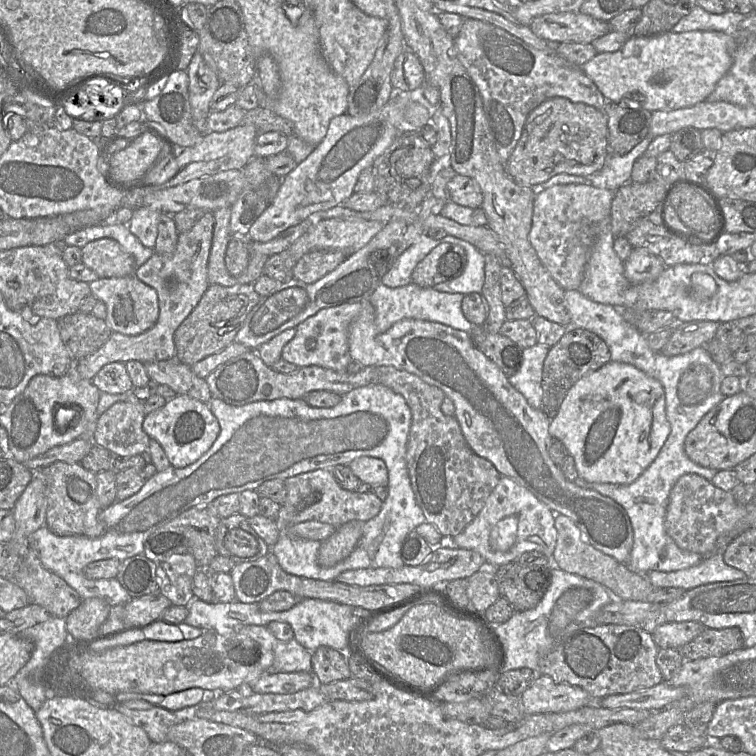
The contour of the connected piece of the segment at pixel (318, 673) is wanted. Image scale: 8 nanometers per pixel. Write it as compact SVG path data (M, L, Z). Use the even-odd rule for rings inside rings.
M320 646L311 654L312 673L316 685L352 678L346 653L328 646Z

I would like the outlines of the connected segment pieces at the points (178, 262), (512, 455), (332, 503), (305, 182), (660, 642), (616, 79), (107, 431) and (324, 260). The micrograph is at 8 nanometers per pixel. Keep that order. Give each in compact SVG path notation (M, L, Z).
M207 211L188 231L180 233L176 249L172 254L155 253L135 271L135 276L154 288L158 295L159 318L149 330L139 335L125 335L113 332L108 341L96 352L81 359L74 365L79 375L92 380L98 371L111 362L163 361L176 358L174 333L201 300L208 282L208 259L212 246L215 219L213 211Z
M369 299L363 300L361 302L361 310L355 316L355 318L351 321L348 330L348 344L349 344L349 352L350 356L353 360L360 362L364 367L365 366L392 366L399 370L404 370L409 373L415 374L420 377L426 383L436 386L440 388L447 397L449 397L455 406L455 418L457 419L462 434L465 438L466 443L470 447L470 449L480 457L485 458L490 461L497 471L501 474L501 476L508 476L527 488L531 491L540 501L545 503L553 512L559 512L567 517L569 517L580 529L585 540L590 543L593 547L600 550L601 552L613 557L618 562L627 564L630 558L630 553L633 547L633 529L629 519L629 516L626 510L613 499L603 496L599 492L582 488L576 485L574 482L569 481L563 474L560 466L551 459L549 455L549 444L552 441L552 438L549 433L549 427L551 420L546 416L546 414L542 411L542 409L535 409L529 405L526 398L511 385L508 380L508 376L492 361L490 360L481 350L479 350L476 345L473 343L470 334L452 328L450 326L431 322L426 320L417 320L417 319L403 319L401 321L393 324L388 330L383 333L379 333L376 329L375 324L375 309L371 304Z
M318 469L284 480L287 496L281 505L281 522L298 524L316 520L340 527L350 521L366 522L375 517L382 508L381 501L374 493L358 493L343 489L334 478L330 469Z
M418 91L397 92L375 112L360 117L350 116L347 113L333 117L323 140L305 160L282 178L276 196L254 221L249 229L247 239L252 242L268 242L289 227L302 222L310 214L328 210L346 201L354 193L354 186L361 171L372 167L374 160L392 144L396 136L402 131L404 125L403 107L408 100L421 101L421 93Z
M694 621L665 622L658 625L651 634L659 648L679 649L705 629L703 624Z
M670 31L656 36L634 35L616 52L597 53L581 69L595 83L607 102L629 107L641 106L651 112L676 110L707 100L718 81L731 68L737 45L733 36L718 31Z
M119 401L104 411L92 426L93 445L108 449L115 455L142 455L149 449L150 437L143 429L146 416L144 401Z
M313 250L301 256L293 268L293 277L305 282L314 283L333 271L346 258L337 250Z

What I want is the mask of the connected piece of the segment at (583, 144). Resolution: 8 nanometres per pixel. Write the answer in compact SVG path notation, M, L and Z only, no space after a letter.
M554 97L529 113L506 168L517 183L533 187L557 174L591 176L604 167L609 151L607 116L603 110Z

